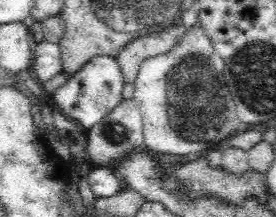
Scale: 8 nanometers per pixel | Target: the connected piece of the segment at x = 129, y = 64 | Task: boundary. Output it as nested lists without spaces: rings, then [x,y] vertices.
[[[181,23],[161,32],[137,37],[138,39],[131,41],[124,49],[121,49],[115,59],[120,66],[123,81],[134,83],[143,61],[174,49],[182,41],[186,30],[185,25]]]

